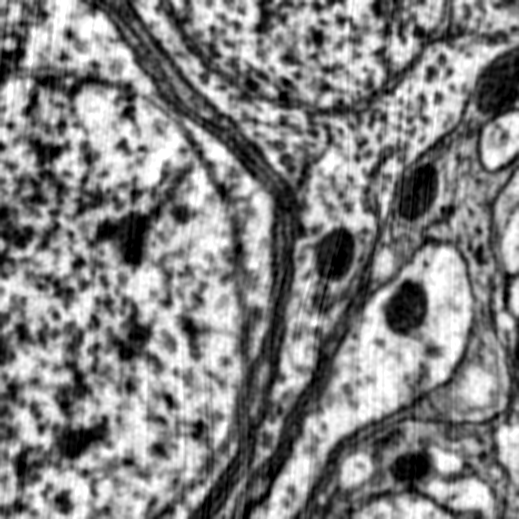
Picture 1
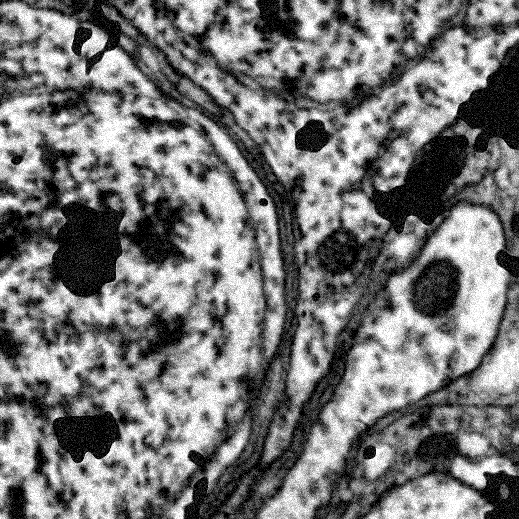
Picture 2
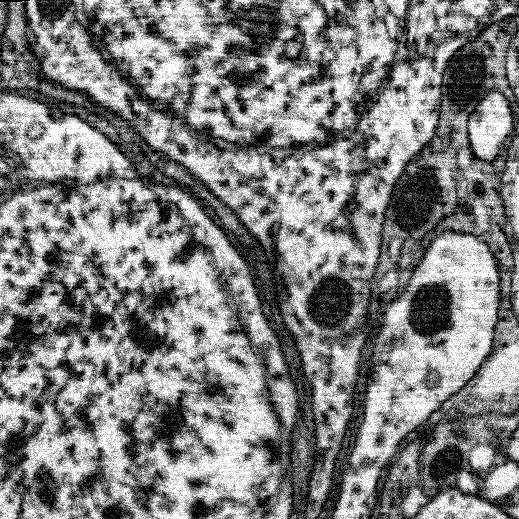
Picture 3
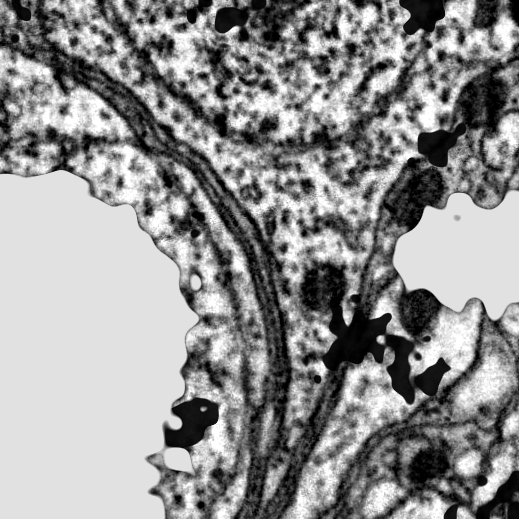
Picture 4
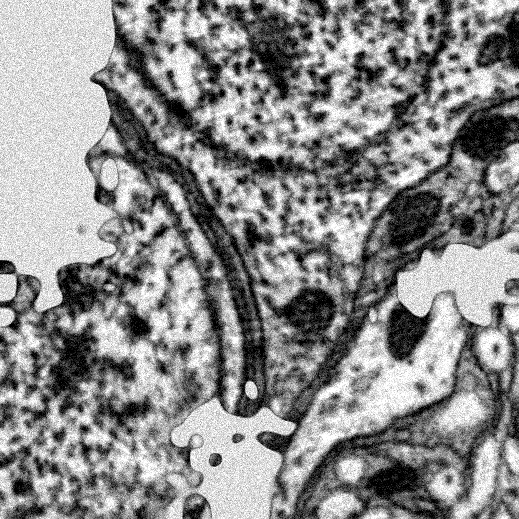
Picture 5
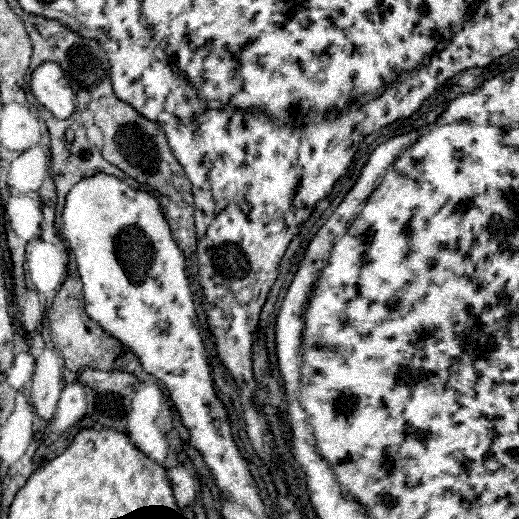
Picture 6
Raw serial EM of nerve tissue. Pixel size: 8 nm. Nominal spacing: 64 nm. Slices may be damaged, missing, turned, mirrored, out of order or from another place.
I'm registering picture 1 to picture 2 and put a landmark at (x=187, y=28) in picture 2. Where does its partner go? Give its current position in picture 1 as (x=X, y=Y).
(x=191, y=39)

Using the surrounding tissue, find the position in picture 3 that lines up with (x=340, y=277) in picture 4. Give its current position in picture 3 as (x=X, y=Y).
(x=348, y=289)

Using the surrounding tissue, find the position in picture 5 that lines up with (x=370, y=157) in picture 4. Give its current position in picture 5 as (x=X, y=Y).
(x=360, y=181)

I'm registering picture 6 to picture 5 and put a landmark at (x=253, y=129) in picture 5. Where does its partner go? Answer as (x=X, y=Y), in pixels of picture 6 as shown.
(x=313, y=68)

